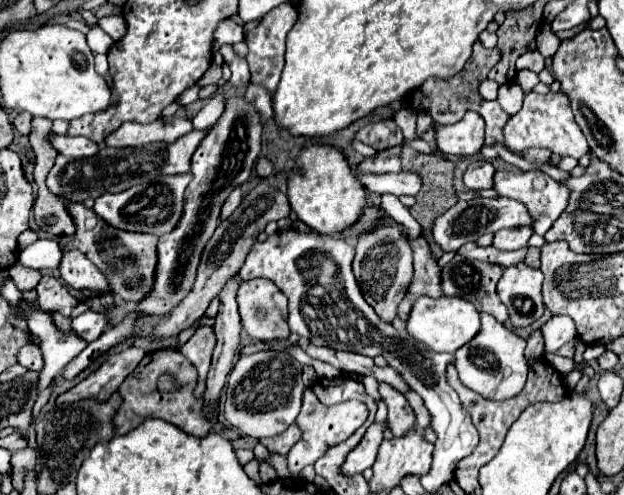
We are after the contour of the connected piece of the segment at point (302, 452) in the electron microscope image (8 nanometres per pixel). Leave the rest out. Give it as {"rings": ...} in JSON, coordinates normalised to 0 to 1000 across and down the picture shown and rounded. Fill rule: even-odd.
{"rings":[[[498,784],[489,788],[489,800],[486,800],[486,824],[476,840],[476,861],[482,869],[482,885],[479,893],[466,905],[466,913],[460,917],[460,933],[463,933],[463,949],[479,962],[479,954],[495,941],[495,937],[505,937],[508,925],[514,925],[530,901],[537,897],[546,897],[550,889],[556,889],[572,865],[582,861],[582,853],[588,848],[591,840],[591,828],[582,812],[575,808],[563,808],[563,812],[550,812],[550,816],[540,816],[540,820],[518,820],[505,796],[498,796]]]}

